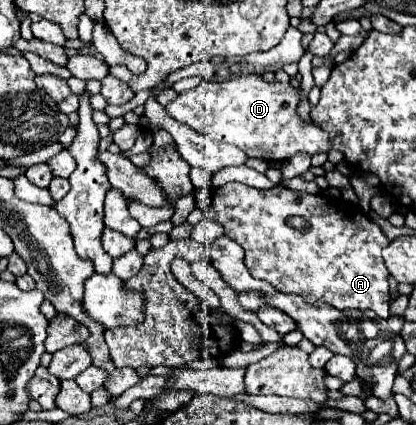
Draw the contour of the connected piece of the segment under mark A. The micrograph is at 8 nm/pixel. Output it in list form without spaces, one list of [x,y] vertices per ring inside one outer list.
[[[228,183],[214,189],[212,205],[206,209],[206,219],[222,223],[226,235],[238,241],[240,247],[246,251],[246,267],[250,269],[250,273],[272,283],[272,287],[278,287],[278,291],[294,293],[306,299],[306,303],[324,301],[332,307],[338,307],[340,311],[372,309],[378,317],[388,319],[388,271],[382,263],[380,253],[390,241],[380,231],[380,227],[368,219],[366,213],[360,211],[358,223],[354,211],[346,211],[344,207],[326,201],[320,195],[292,191],[282,185],[276,185],[272,189],[256,189],[244,183]]]

